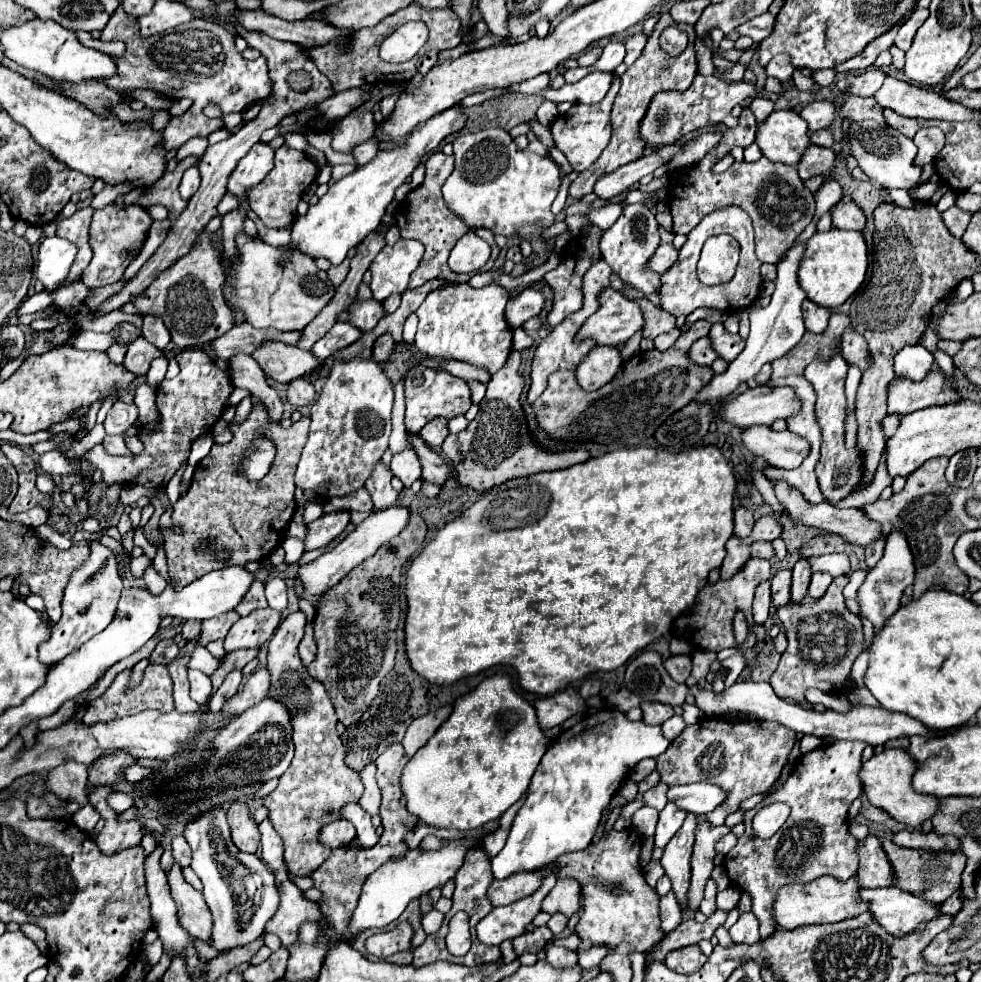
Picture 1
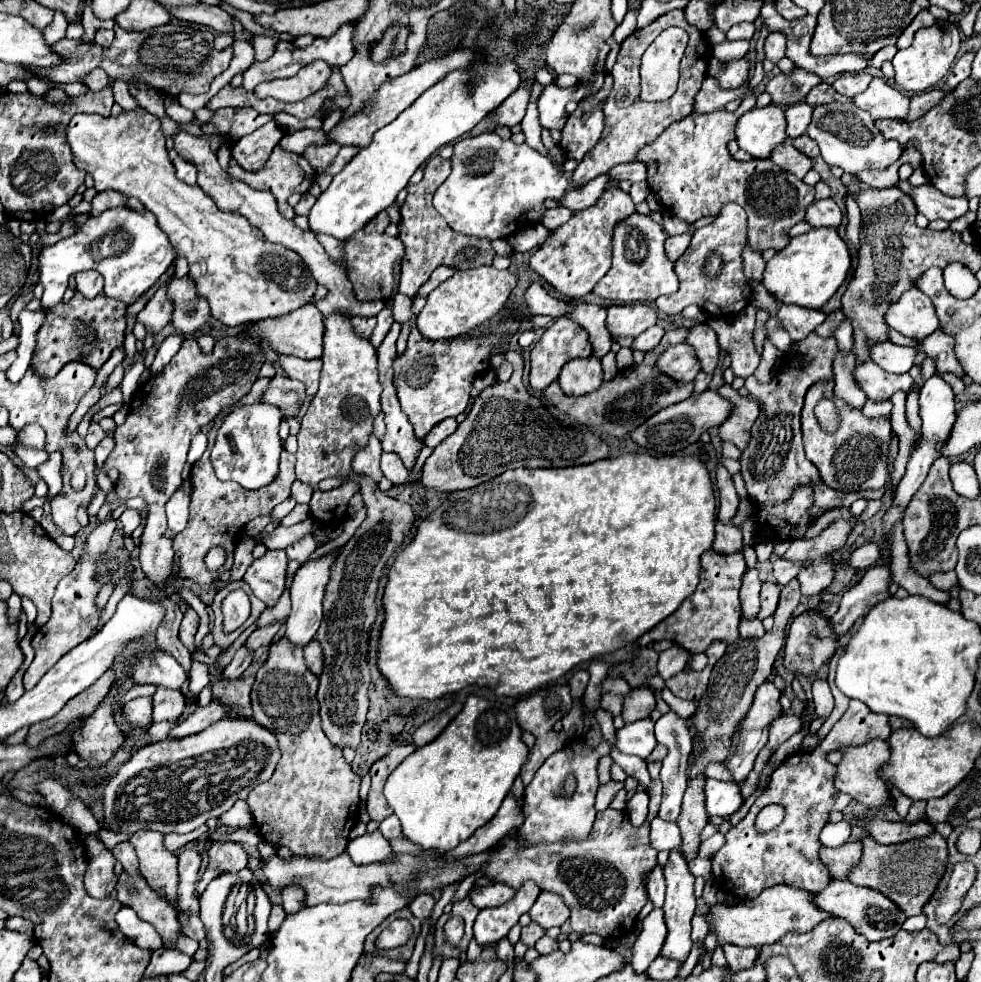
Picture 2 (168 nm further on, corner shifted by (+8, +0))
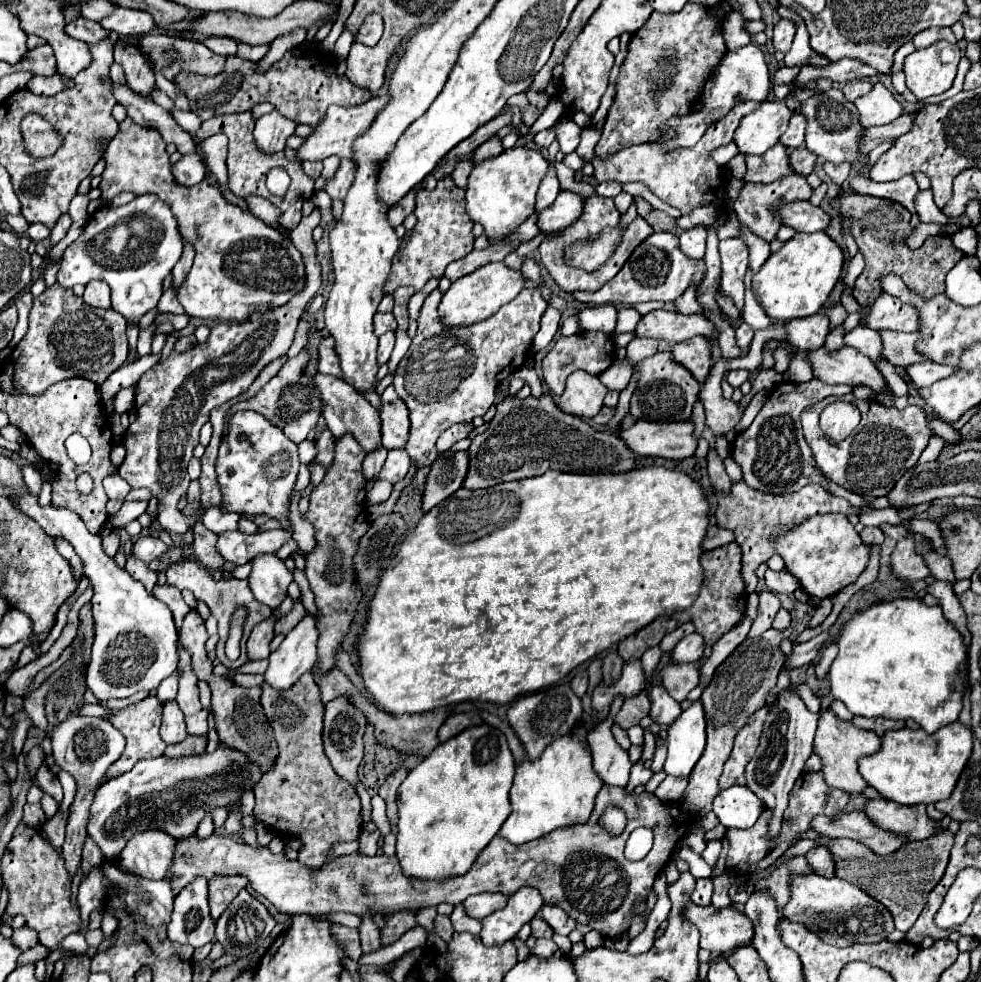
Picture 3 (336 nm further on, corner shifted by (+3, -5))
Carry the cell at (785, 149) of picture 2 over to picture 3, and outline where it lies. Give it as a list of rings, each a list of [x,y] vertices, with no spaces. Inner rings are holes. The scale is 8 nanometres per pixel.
[[[781,143],[773,145],[765,155],[747,155],[745,161],[747,161],[745,179],[751,183],[771,183],[793,173],[789,165],[789,151],[781,147]]]

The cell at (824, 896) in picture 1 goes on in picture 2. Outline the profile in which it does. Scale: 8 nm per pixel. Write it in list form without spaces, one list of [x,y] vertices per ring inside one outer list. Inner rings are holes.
[[[774,886],[772,890],[764,890],[756,900],[744,900],[736,906],[730,904],[716,904],[706,914],[706,922],[710,932],[718,936],[718,944],[736,944],[736,946],[764,946],[772,944],[788,932],[810,930],[816,922],[830,918],[830,914],[820,914],[812,902],[812,892],[806,890],[792,890],[788,886]]]

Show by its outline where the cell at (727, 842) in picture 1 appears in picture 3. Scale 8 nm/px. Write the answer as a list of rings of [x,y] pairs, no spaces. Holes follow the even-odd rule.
[[[709,841],[709,843],[707,843],[707,849],[703,851],[705,863],[707,863],[707,865],[715,865],[719,853],[721,853],[721,841]]]

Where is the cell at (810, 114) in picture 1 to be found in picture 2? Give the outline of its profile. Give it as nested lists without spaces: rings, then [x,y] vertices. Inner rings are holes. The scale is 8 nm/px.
[[[798,102],[798,104],[788,106],[784,114],[786,114],[786,120],[788,120],[786,136],[798,138],[808,128],[808,122],[810,122],[810,116],[812,116],[812,106],[808,106],[806,102]]]

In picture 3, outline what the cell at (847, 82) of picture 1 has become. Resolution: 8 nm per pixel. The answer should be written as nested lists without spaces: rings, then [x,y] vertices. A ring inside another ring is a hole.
[[[849,81],[843,87],[843,95],[847,97],[847,101],[855,101],[857,97],[869,93],[871,89],[873,89],[873,83],[871,81]]]

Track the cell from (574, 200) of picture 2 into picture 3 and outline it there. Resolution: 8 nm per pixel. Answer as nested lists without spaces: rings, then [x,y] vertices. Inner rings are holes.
[[[561,191],[555,203],[537,215],[537,225],[541,227],[541,231],[551,233],[575,223],[581,217],[581,211],[583,211],[583,197],[571,191]]]

